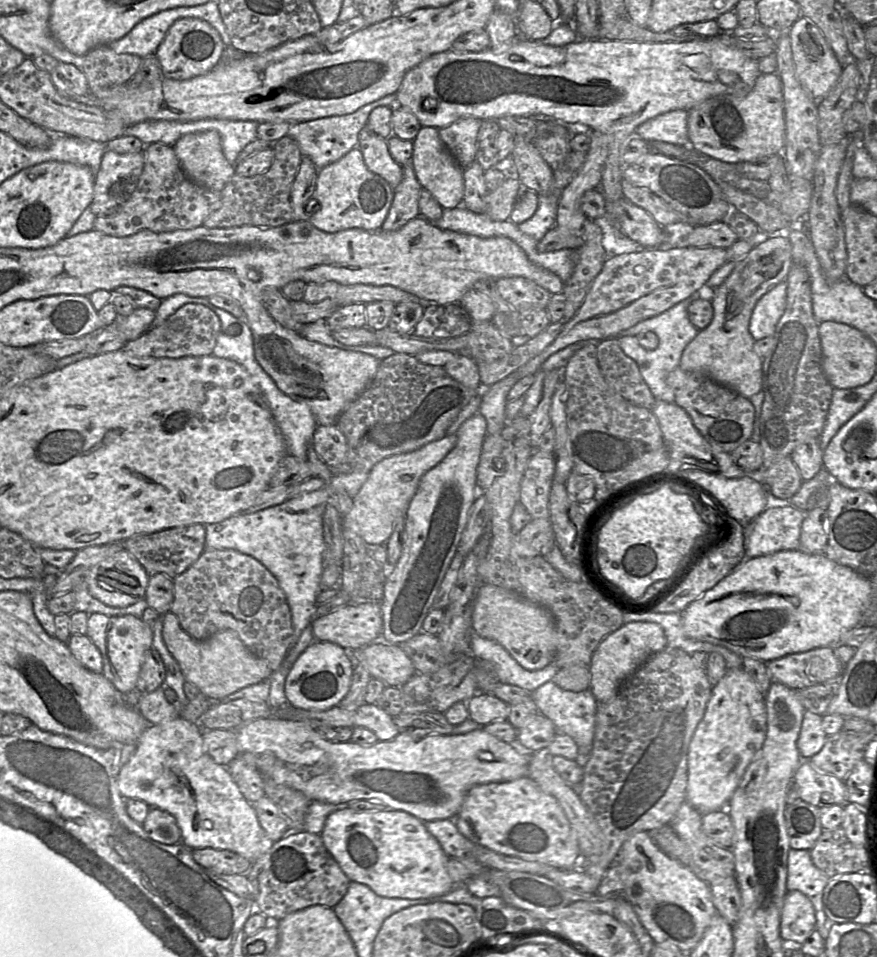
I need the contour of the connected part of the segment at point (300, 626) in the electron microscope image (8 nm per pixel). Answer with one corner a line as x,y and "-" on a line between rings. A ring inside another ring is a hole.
323,487
254,513
239,513
217,523
203,524
205,550
231,549
249,555
276,578
291,611
292,645
316,617
325,550
322,519
328,500
328,488

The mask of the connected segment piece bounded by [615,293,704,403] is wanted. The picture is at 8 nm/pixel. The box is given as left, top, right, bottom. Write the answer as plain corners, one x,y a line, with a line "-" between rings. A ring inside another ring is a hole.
700,293
692,295
667,311
657,316
645,319
620,332
615,337
617,338
618,345
623,353
637,364
641,377
656,401
674,403
675,396
672,389
668,386
666,378
672,370
680,366
681,355
685,347
699,333
699,330
695,328
688,318
688,307
696,297
702,296
704,295
-
642,332
653,332
657,336
657,348
654,350
647,350
639,345
635,336

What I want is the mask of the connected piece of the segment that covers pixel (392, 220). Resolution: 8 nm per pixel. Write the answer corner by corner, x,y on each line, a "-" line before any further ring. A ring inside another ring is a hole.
411,159
403,165
403,176
394,189
393,201
381,230
394,231
419,215
419,195
423,189
418,182

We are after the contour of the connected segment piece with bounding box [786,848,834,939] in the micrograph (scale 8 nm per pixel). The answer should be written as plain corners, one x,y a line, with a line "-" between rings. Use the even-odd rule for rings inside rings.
789,850
787,889
800,891
811,900
816,912
816,930
823,939
834,924
823,909
823,893
829,881
830,878
812,862
809,850

